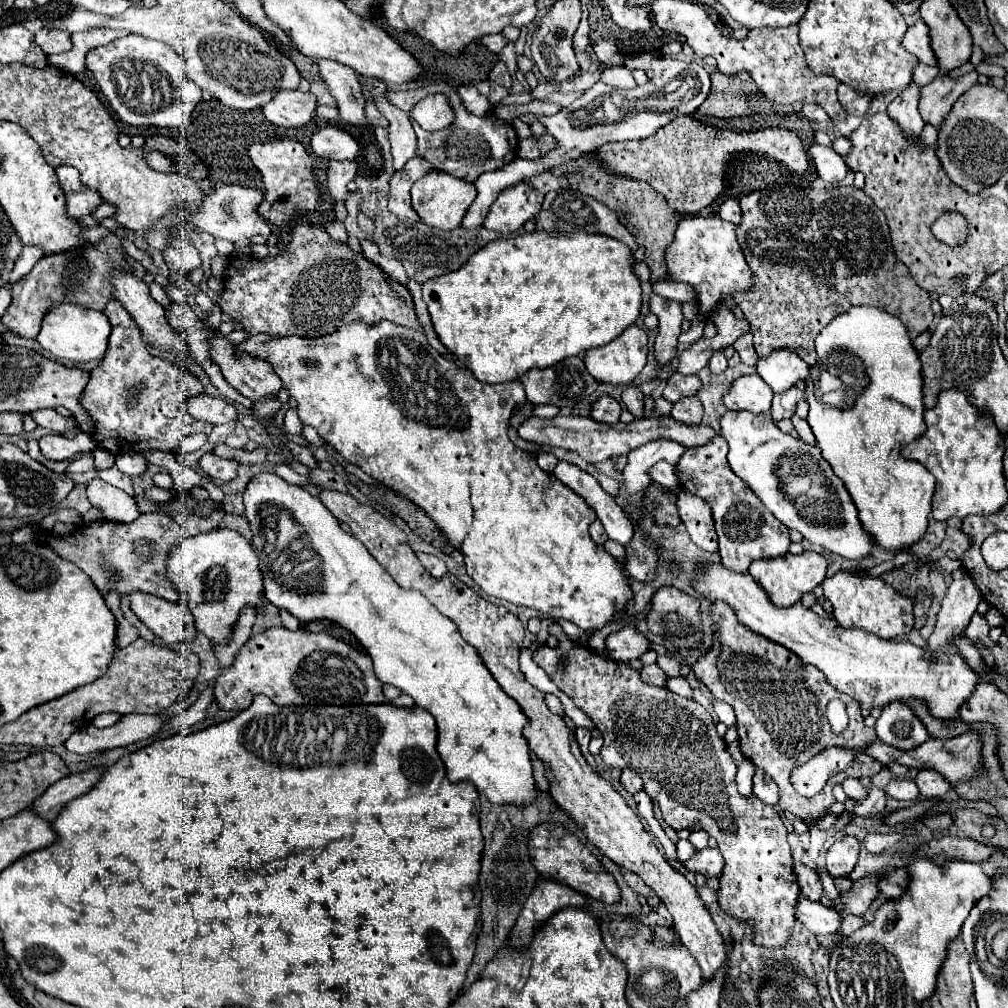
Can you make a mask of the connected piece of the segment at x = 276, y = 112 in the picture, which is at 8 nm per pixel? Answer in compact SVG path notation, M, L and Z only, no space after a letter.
M300 89L278 91L270 103L262 107L264 117L276 127L302 127L308 125L316 111L316 97Z

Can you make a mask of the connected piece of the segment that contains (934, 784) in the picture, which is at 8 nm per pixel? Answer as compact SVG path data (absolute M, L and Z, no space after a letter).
M922 769L918 775L916 775L916 785L920 787L920 795L928 797L928 799L936 799L936 797L944 797L952 785L942 779L942 775L934 769Z

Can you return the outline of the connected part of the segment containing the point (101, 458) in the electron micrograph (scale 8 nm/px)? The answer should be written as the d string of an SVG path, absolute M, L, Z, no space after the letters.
M98 446L93 451L93 457L96 470L107 469L112 467L115 463L115 456L109 451L106 451Z

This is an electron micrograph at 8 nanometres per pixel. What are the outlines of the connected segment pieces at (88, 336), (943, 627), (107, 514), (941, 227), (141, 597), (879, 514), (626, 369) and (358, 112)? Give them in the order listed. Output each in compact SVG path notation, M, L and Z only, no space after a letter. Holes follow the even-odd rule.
M60 303L56 307L50 307L42 319L42 329L36 337L36 341L50 351L58 361L76 361L84 363L90 359L102 359L108 349L108 337L110 337L110 323L108 317L104 317L100 311L80 307L76 303Z
M968 573L962 579L952 581L942 601L936 629L928 639L928 651L940 651L940 647L944 643L952 643L956 635L964 635L964 629L970 617L976 613L980 599L982 595Z
M101 479L89 482L86 495L92 506L102 510L104 519L138 519L140 511L134 497L126 495L122 489L116 489Z
M946 211L932 225L932 233L938 235L938 239L942 239L942 243L962 245L966 241L966 225L968 225L968 221L964 219L964 215L956 213L956 211Z
M140 591L128 595L128 601L136 617L164 643L182 643L196 635L192 613L180 603L164 601Z
M860 305L834 317L816 335L814 345L818 361L810 367L810 377L806 379L806 401L810 405L806 421L816 437L822 457L844 481L854 505L858 507L860 521L874 537L876 545L892 551L910 549L926 533L934 477L918 461L908 461L900 455L904 445L922 437L926 431L922 399L924 379L920 379L920 357L912 345L908 329L896 315ZM840 367L854 367L862 371L840 371Z
M630 325L608 345L586 351L584 363L588 373L602 383L628 385L644 369L648 357L646 331Z
M320 59L318 65L320 65L320 75L322 75L324 83L328 85L330 95L338 103L340 117L352 125L368 125L368 121L364 117L366 99L362 95L362 87L358 83L356 73L344 65L340 65L336 61L328 61L328 59Z

